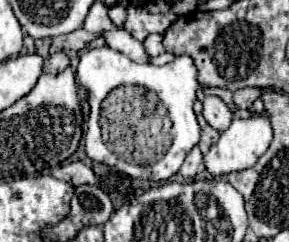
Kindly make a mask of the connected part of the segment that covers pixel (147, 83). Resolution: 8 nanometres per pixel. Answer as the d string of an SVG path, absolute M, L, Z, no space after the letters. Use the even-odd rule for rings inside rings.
M104 46L104 48L94 48L94 50L84 52L82 58L80 58L78 70L76 70L76 80L88 90L90 116L88 116L88 132L86 132L86 136L84 136L84 140L86 140L86 154L88 154L94 162L102 162L102 164L106 164L106 166L112 166L112 168L116 168L116 170L128 174L130 178L146 178L146 180L160 182L160 184L166 182L166 180L170 180L170 178L180 170L180 166L182 166L186 154L188 154L188 152L194 148L194 144L198 144L198 140L200 140L200 126L198 126L196 114L194 114L194 110L192 110L192 106L194 106L194 102L196 102L196 92L198 92L198 88L200 88L200 82L198 82L196 74L198 74L196 64L194 64L192 56L188 56L188 54L176 56L172 62L168 62L168 64L164 64L164 66L154 66L154 64L136 64L136 62L132 62L128 56L124 56L122 52L116 52L116 50L108 48L108 46ZM118 86L124 86L124 88L122 88L122 90L124 90L124 98L122 98L124 102L120 102L120 100L106 100L108 92L112 92L112 90L118 88Z

